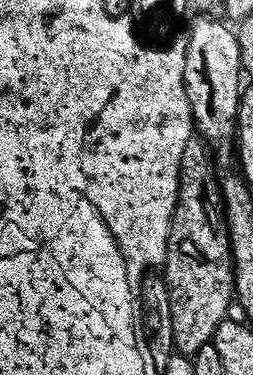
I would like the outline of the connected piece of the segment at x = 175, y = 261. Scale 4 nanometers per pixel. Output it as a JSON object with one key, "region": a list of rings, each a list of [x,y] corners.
{"region":[[[190,138],[187,150],[183,150],[177,209],[169,235],[169,253],[163,265],[163,277],[171,298],[171,322],[175,322],[175,349],[180,355],[190,358],[203,350],[203,346],[213,343],[215,330],[219,330],[219,326],[230,319],[229,307],[234,307],[235,304],[233,247],[229,245],[229,229],[225,223],[223,197],[219,191],[219,175],[213,169],[208,147],[210,145],[204,139]]]}

